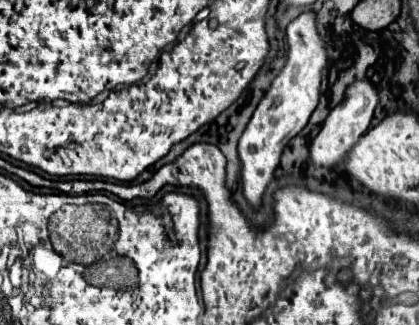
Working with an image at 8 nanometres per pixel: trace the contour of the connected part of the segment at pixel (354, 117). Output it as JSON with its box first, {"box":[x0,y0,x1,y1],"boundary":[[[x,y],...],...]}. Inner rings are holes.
{"box":[310,81,378,169],"boundary":[[[358,81],[354,85],[350,85],[346,89],[344,101],[332,109],[332,113],[328,115],[328,119],[324,121],[320,133],[316,135],[316,139],[310,145],[310,161],[316,167],[324,167],[324,169],[334,169],[340,159],[344,159],[348,155],[348,151],[358,143],[360,135],[364,135],[370,127],[372,121],[372,113],[374,107],[378,103],[378,95],[376,89],[368,83],[368,81]]]}

